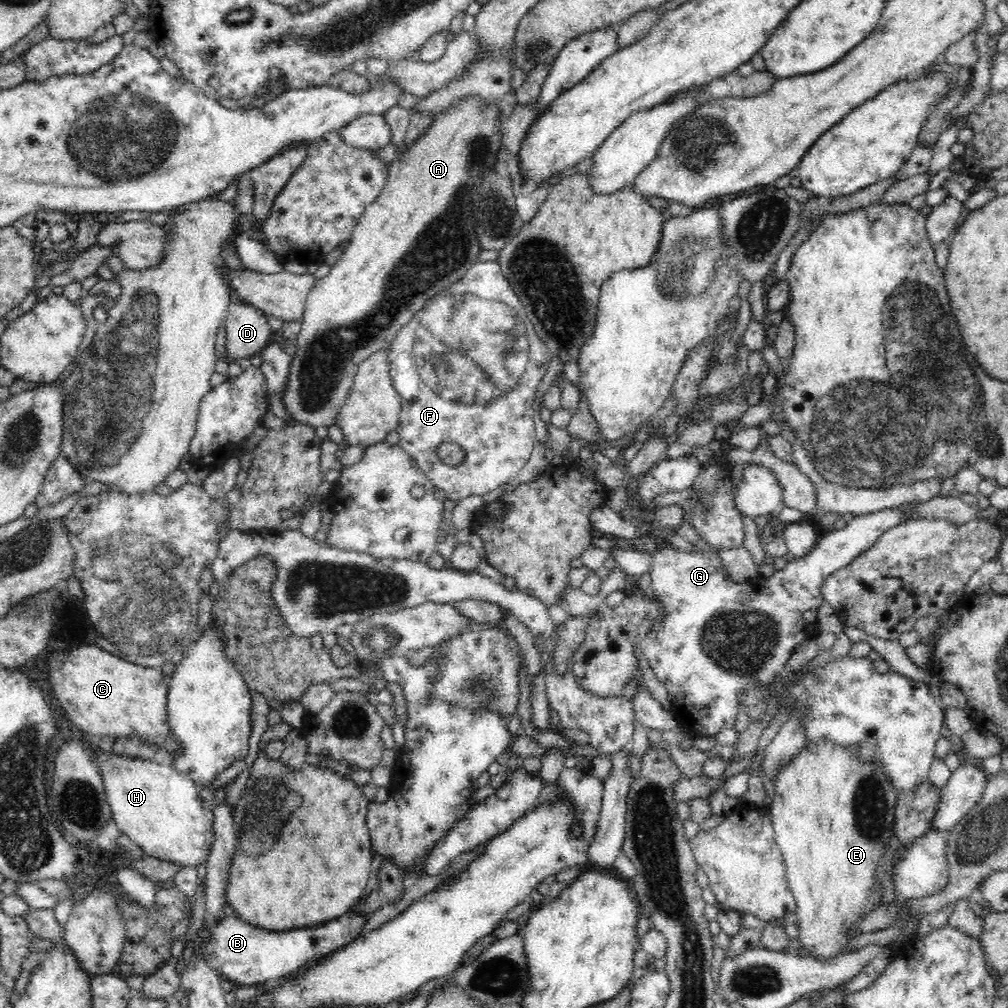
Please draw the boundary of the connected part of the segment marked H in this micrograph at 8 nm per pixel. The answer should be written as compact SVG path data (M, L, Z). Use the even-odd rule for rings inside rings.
M95 747L98 756L97 767L102 775L103 785L112 818L122 834L129 836L143 851L144 856L162 858L162 861L176 863L178 870L197 867L208 862L213 845L213 805L199 795L199 787L192 780L180 774L172 765L161 765L148 759L130 758L116 755L114 751L102 751Z

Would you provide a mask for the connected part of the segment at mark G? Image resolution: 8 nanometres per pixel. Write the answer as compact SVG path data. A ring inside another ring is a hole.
M912 502L898 508L882 508L872 514L854 516L844 528L822 533L807 556L788 562L785 568L775 570L769 577L759 574L743 583L732 580L716 550L682 552L666 543L652 554L618 548L610 551L617 567L622 567L629 575L650 574L654 599L665 612L665 617L637 644L658 680L668 689L670 699L672 697L670 711L679 726L692 736L716 736L718 732L734 727L741 693L754 686L774 682L792 658L794 650L816 635L820 621L818 608L824 601L820 588L826 576L852 564L862 552L876 544L883 532L910 519L919 504Z

